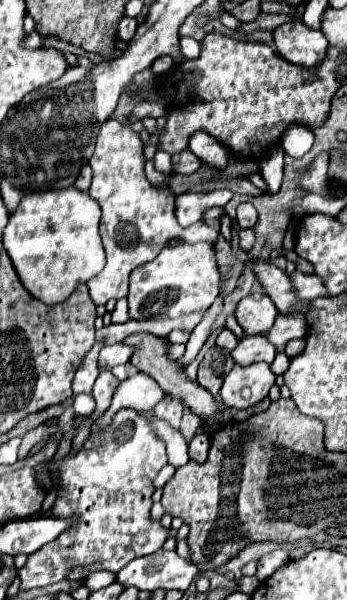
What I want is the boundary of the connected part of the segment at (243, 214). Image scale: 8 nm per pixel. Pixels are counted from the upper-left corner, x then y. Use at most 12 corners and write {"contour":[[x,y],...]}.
{"contour":[[242,202],[236,210],[240,228],[256,224],[258,214],[250,202]]}

